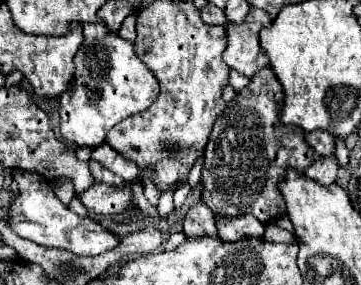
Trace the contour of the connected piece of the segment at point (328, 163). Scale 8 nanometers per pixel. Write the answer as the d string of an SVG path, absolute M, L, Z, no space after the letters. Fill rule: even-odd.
M331 155L331 157L317 159L317 161L305 171L305 175L311 177L311 179L315 179L315 181L321 183L321 185L331 185L331 183L335 183L335 179L337 179L337 171L339 171L339 161L337 161L335 155Z

